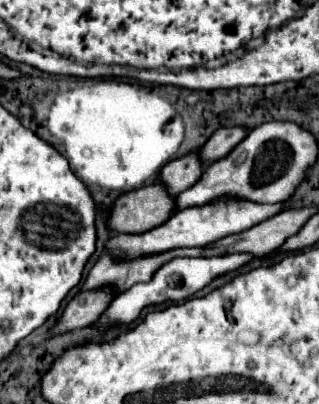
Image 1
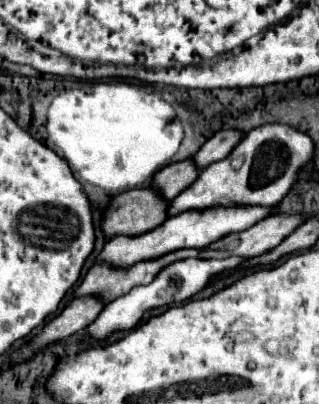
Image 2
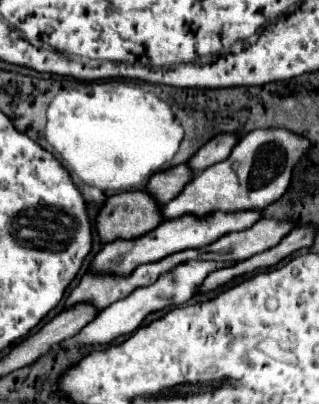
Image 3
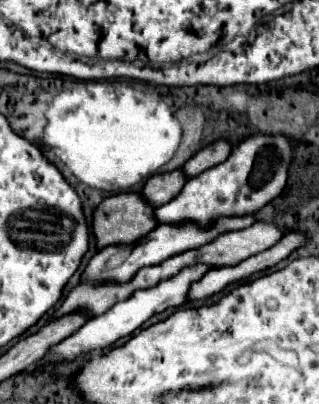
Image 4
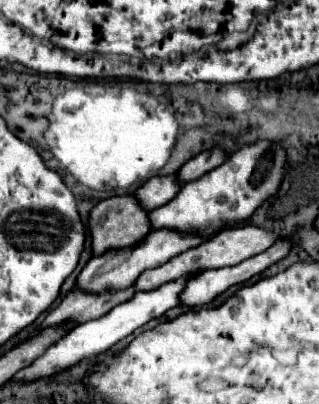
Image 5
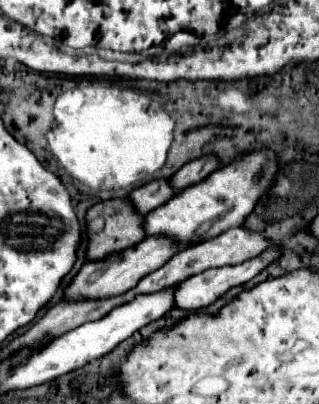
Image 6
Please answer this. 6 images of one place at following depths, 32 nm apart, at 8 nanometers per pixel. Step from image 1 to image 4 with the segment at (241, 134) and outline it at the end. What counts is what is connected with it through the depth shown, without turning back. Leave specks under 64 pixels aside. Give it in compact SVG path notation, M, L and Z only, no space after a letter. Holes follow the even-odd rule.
M216 140L212 144L208 144L206 148L202 148L198 154L194 154L186 164L184 164L184 172L188 178L198 176L200 172L204 172L206 168L212 168L220 162L224 162L232 152L232 144L228 140Z

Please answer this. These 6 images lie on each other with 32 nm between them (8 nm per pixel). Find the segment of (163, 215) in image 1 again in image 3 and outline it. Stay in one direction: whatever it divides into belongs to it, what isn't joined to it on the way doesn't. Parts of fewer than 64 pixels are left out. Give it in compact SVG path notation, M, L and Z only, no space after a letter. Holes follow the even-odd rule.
M130 190L130 192L122 192L116 194L112 198L108 198L106 206L100 210L98 214L98 234L102 238L102 242L106 244L108 240L116 240L120 236L124 238L136 238L136 236L144 236L146 232L154 230L164 218L160 216L160 204L146 192L146 190Z

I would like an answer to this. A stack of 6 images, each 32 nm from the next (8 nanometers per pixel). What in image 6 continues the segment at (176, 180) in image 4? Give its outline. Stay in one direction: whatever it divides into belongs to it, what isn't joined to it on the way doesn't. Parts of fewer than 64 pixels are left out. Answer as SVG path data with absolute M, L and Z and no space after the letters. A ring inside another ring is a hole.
M152 180L140 188L136 188L130 194L132 204L136 204L140 208L140 212L148 214L150 210L162 206L164 202L168 202L174 196L174 188L170 186L170 180Z

